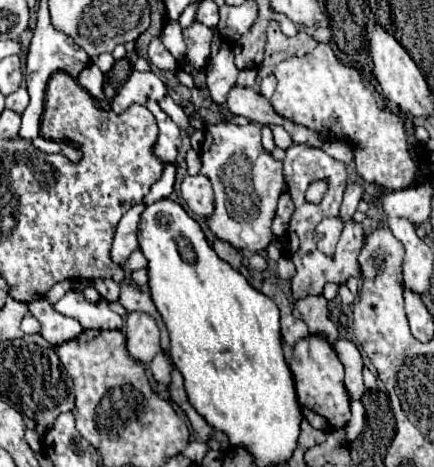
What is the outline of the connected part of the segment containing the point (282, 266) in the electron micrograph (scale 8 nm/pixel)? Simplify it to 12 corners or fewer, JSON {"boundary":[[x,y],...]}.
{"boundary":[[280,257],[278,275],[282,279],[294,277],[294,263]]}

